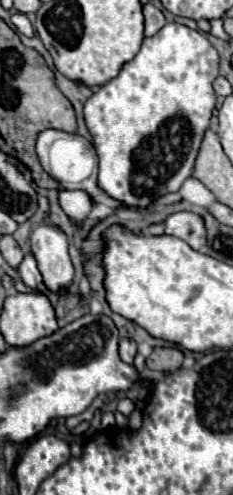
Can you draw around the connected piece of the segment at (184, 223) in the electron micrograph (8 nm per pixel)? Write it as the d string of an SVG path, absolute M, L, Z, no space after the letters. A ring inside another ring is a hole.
M177 212L165 220L165 234L181 238L193 250L201 250L207 242L203 220L193 212Z

